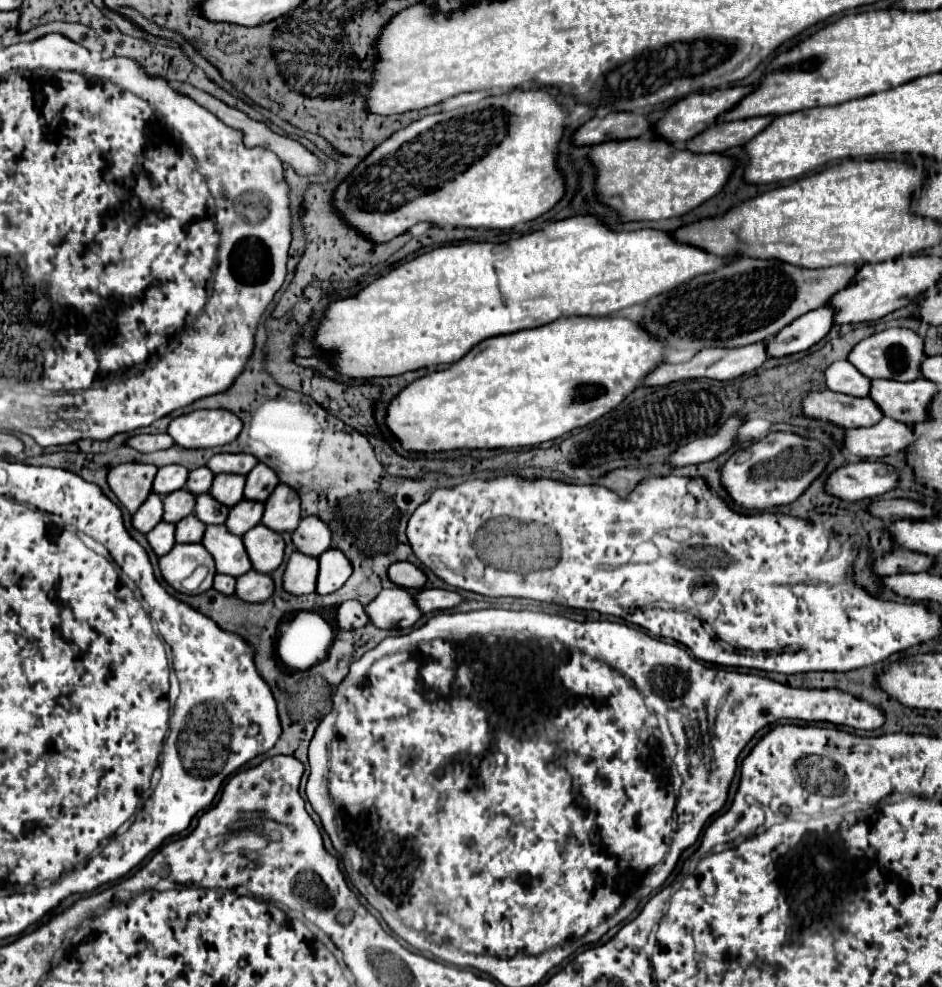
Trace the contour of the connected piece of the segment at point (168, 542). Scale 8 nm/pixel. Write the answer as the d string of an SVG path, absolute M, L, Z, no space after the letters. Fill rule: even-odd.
M159 523L157 527L153 527L153 531L147 533L147 541L149 541L149 545L151 545L151 549L153 549L153 553L157 557L161 557L169 549L173 549L173 545L175 545L173 531L175 531L175 525L171 525L171 523Z

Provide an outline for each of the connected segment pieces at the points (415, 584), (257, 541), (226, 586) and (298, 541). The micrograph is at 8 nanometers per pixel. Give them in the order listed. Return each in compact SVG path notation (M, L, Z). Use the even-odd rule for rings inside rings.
M407 561L393 563L387 571L387 577L391 583L395 583L397 587L403 587L403 589L421 589L425 585L423 571Z
M257 525L249 529L249 533L243 535L243 545L251 559L253 569L259 573L269 575L283 561L283 549L285 549L283 537L277 535L275 531L269 531L267 527Z
M217 575L213 581L213 589L223 595L233 595L235 593L235 579L229 575Z
M305 517L301 519L299 527L293 531L291 539L297 551L311 555L311 557L319 557L331 545L331 531L327 523L323 523L321 519Z

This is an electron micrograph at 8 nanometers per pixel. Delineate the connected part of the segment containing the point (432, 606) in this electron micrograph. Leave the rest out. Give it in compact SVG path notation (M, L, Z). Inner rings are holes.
M421 589L413 599L415 599L417 609L423 615L427 615L431 611L451 609L463 601L463 597L459 597L457 593L447 591L447 589Z

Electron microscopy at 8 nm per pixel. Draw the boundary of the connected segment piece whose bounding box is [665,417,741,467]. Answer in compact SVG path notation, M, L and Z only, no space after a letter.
M737 417L729 419L729 423L725 423L725 427L721 427L721 431L717 431L717 435L701 437L701 439L695 439L693 443L679 447L667 459L665 465L667 467L685 467L685 465L697 465L697 463L715 459L717 455L725 453L727 449L731 449L735 445L739 427L741 427L741 421Z

